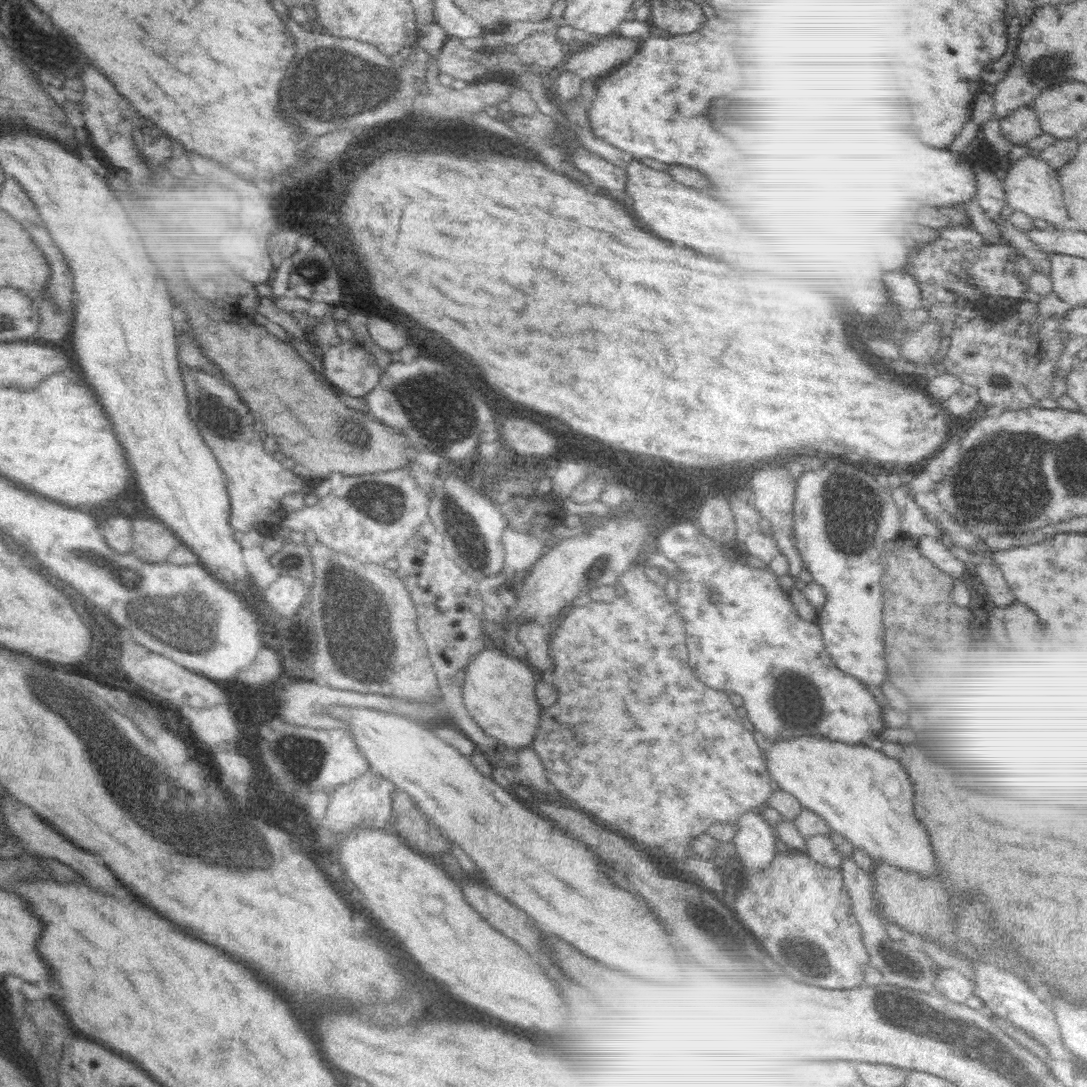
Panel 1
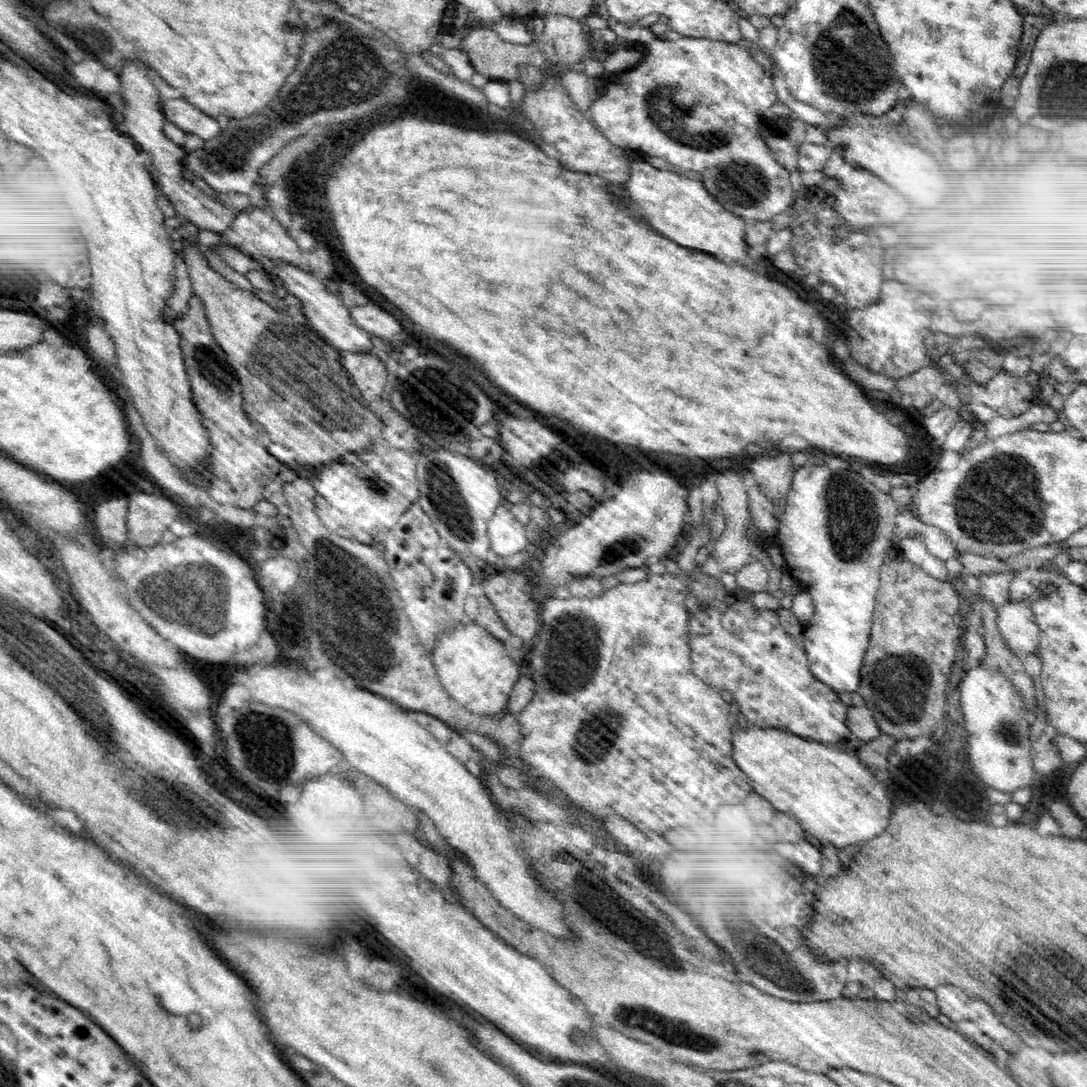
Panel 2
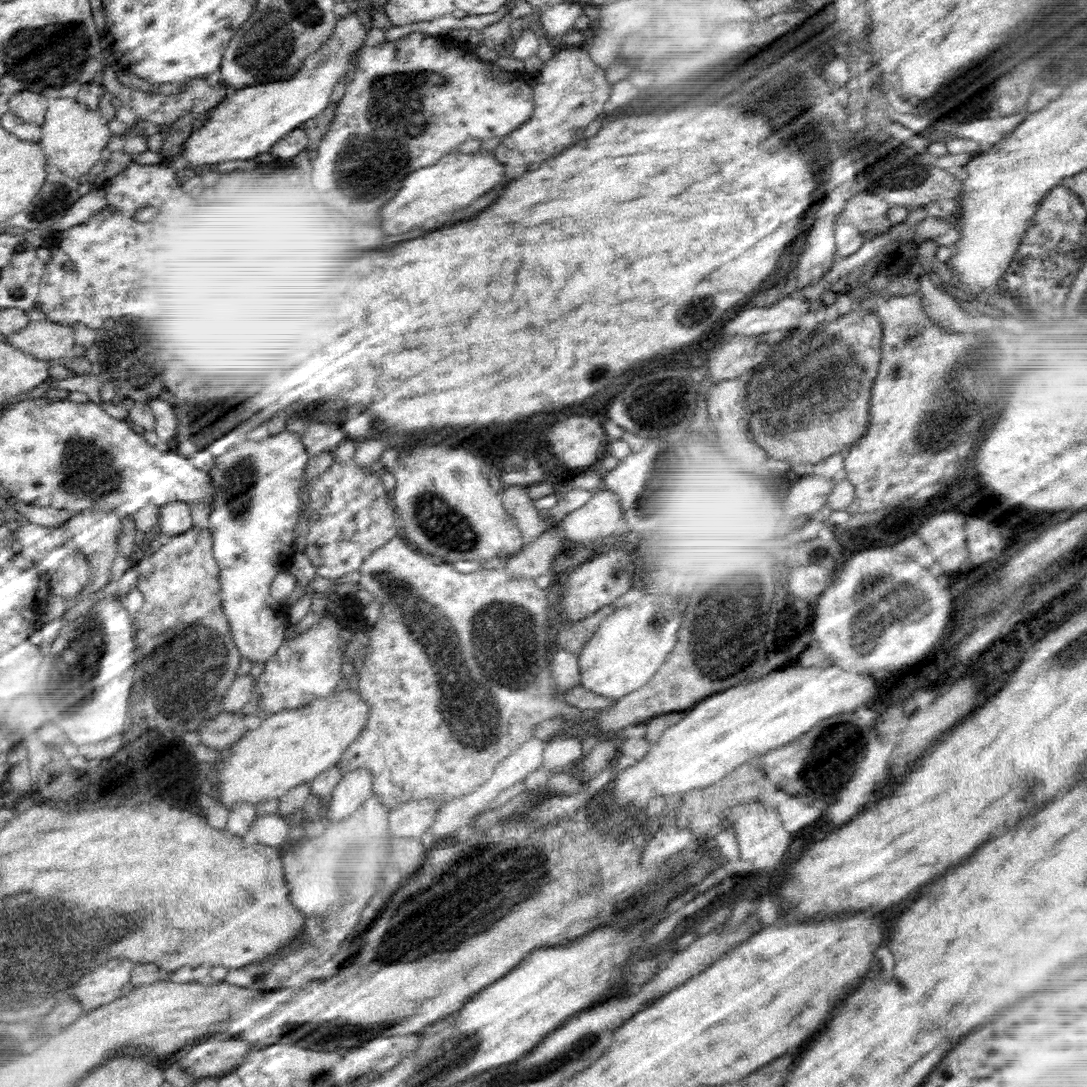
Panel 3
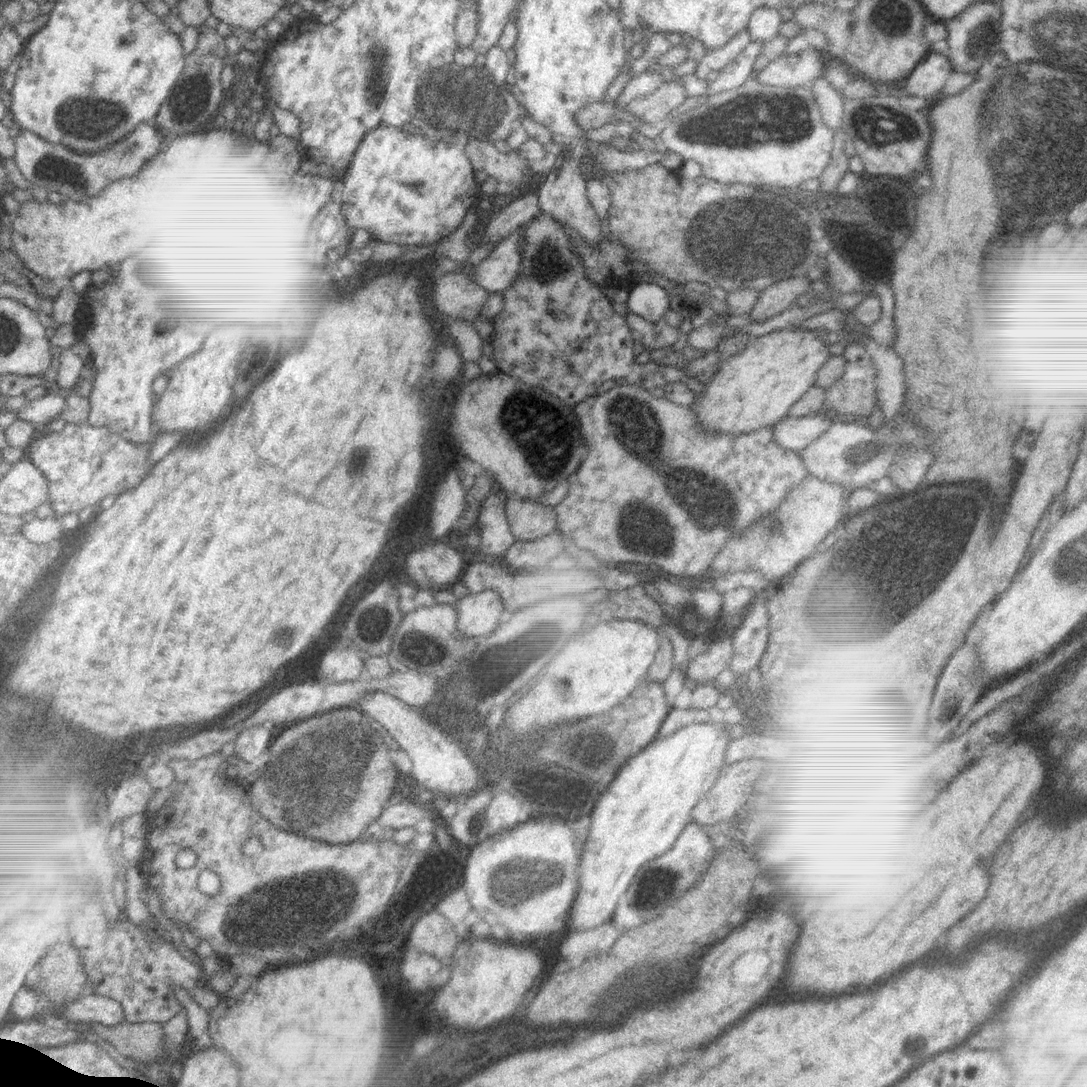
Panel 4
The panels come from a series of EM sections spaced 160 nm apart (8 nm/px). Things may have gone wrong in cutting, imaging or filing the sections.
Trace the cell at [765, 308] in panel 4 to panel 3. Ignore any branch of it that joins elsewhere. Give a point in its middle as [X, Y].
[219, 733]

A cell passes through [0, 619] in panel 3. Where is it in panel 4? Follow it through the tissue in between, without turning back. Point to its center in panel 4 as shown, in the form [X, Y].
[799, 70]

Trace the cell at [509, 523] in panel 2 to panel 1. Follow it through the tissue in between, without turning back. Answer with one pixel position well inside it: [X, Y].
[521, 551]

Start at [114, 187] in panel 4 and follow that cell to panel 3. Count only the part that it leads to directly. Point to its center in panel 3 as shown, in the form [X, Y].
[248, 122]

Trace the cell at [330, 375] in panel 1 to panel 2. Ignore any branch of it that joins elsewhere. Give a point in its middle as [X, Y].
[366, 371]

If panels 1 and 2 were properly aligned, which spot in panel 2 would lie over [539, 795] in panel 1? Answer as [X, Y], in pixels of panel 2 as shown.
[525, 794]

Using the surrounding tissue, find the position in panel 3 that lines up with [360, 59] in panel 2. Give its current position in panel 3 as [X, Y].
[752, 70]

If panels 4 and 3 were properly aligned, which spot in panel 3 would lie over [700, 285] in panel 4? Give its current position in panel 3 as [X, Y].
[254, 632]

